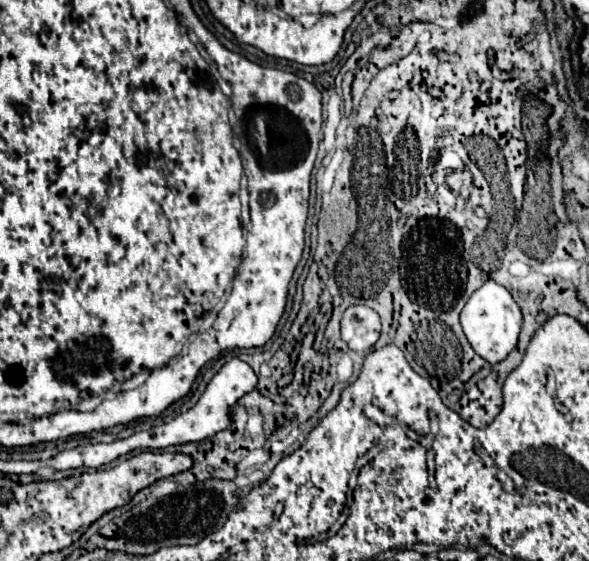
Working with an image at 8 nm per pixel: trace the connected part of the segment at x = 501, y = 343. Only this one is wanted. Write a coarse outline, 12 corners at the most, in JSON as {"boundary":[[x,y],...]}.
{"boundary":[[486,281],[460,313],[472,349],[490,365],[518,343],[522,313]]}

